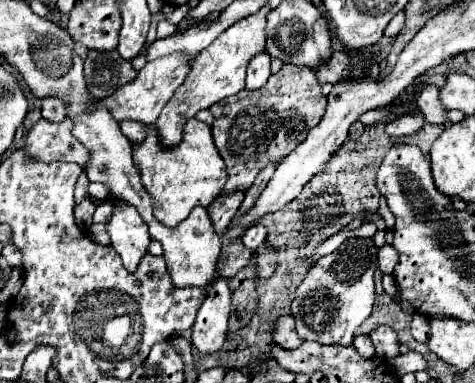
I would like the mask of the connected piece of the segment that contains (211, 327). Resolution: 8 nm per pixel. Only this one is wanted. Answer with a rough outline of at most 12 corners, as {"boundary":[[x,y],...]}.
{"boundary":[[218,278],[192,326],[202,354],[222,348],[230,316],[228,280]]}

